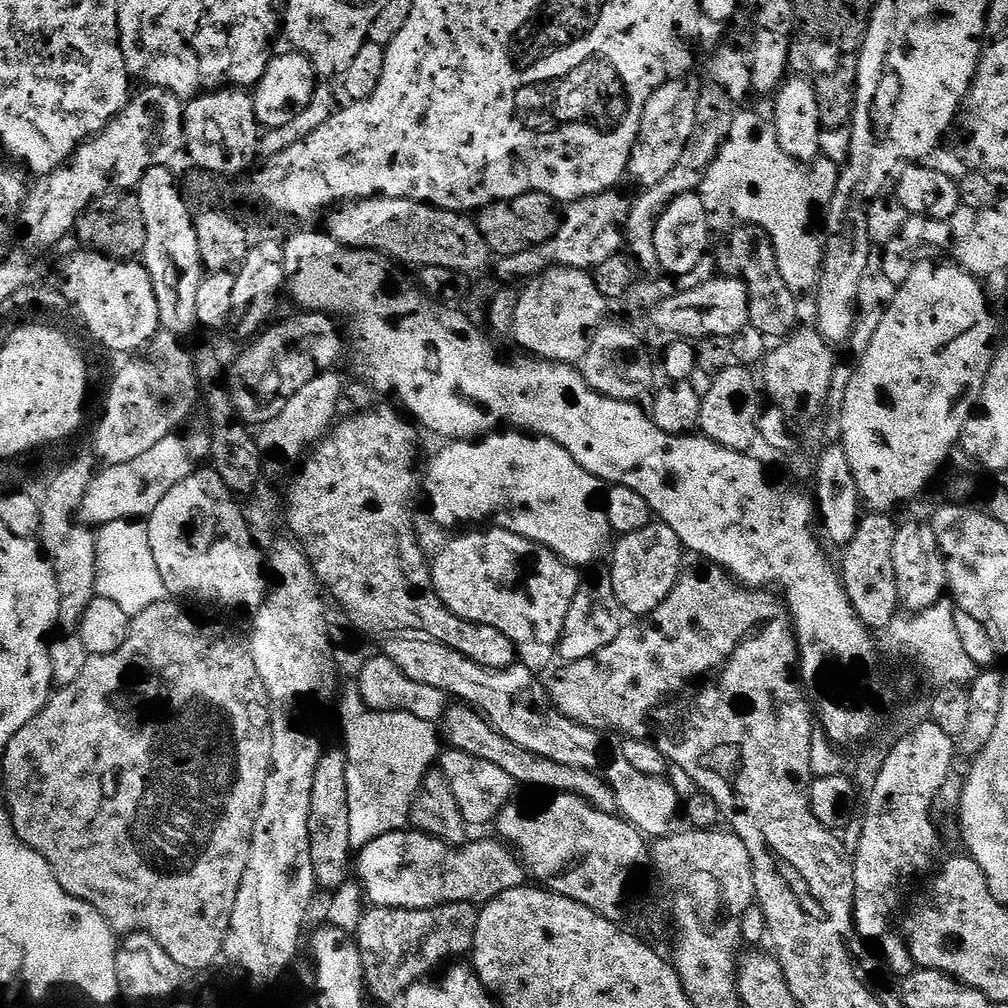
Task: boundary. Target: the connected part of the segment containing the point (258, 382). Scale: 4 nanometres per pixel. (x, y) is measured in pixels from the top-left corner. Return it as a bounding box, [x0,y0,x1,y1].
[226,310,340,426]

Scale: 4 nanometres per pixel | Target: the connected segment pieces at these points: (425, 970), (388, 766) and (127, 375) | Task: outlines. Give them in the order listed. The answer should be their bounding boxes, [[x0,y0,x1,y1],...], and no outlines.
[[354,900,477,1001],[346,712,442,834],[92,331,197,464]]

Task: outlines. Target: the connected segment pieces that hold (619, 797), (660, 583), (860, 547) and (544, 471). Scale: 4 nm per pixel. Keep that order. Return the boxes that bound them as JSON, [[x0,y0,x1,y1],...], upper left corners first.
[[602,756,682,838],[606,522,682,618],[838,511,901,630],[428,430,610,566]]

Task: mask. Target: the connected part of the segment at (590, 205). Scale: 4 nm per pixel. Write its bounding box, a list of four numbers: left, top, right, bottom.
[495,190,629,282]

